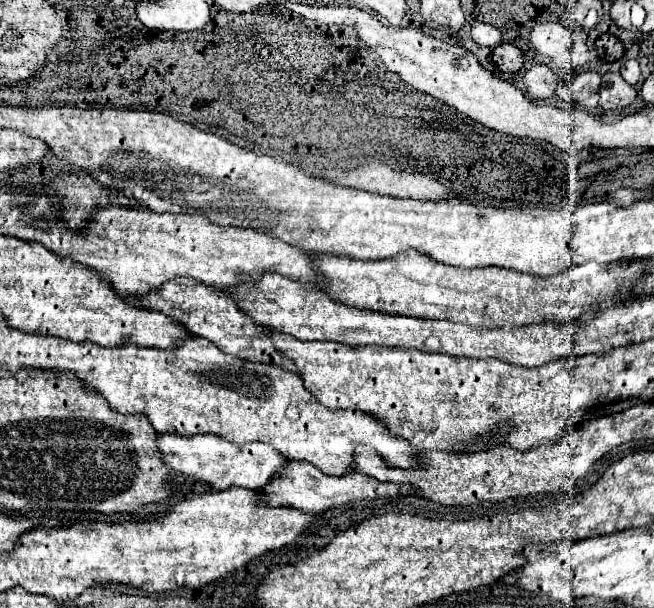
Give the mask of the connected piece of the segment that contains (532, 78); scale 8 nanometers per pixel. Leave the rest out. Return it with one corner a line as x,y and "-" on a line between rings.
537,64
537,66
531,66
525,76
523,76
525,84
527,84
527,90
533,98
537,100
547,100
547,98
553,98
555,96
555,90
557,90
557,76
555,72
545,66
545,64

